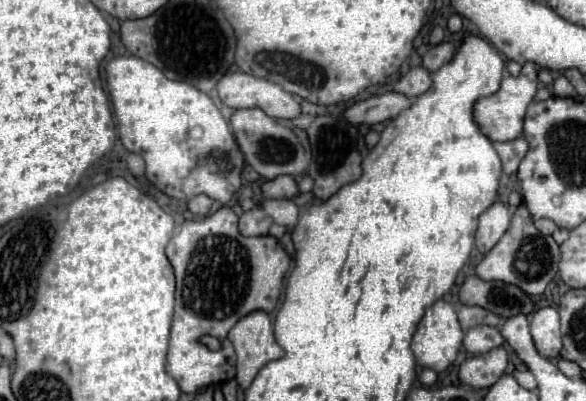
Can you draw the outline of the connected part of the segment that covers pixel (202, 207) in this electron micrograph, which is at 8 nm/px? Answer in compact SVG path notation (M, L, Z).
M200 194L200 196L194 196L190 202L188 202L188 210L196 216L206 216L212 208L212 198L206 196L206 194Z

